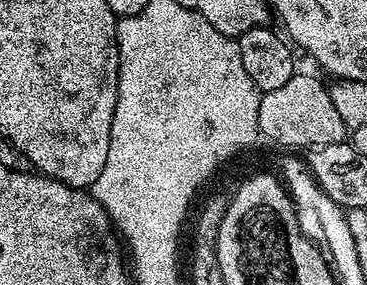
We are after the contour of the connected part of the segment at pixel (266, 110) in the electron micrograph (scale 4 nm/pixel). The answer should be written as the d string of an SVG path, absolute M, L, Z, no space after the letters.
M297 73L281 89L264 91L259 97L259 133L265 140L272 139L275 143L280 143L283 149L297 149L293 147L324 147L330 143L341 143L348 138L349 129L341 121L341 116L337 113L337 108L333 106L333 97L328 84L322 83L319 79L314 79L311 75Z

